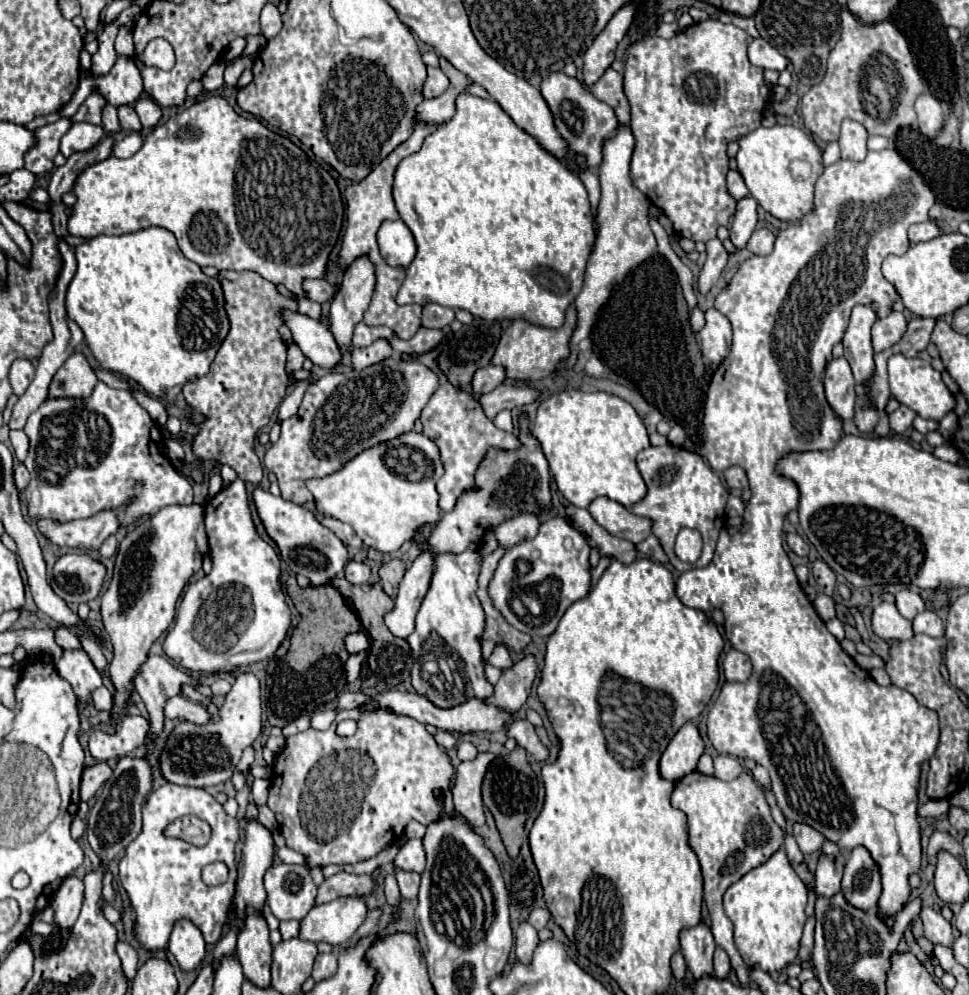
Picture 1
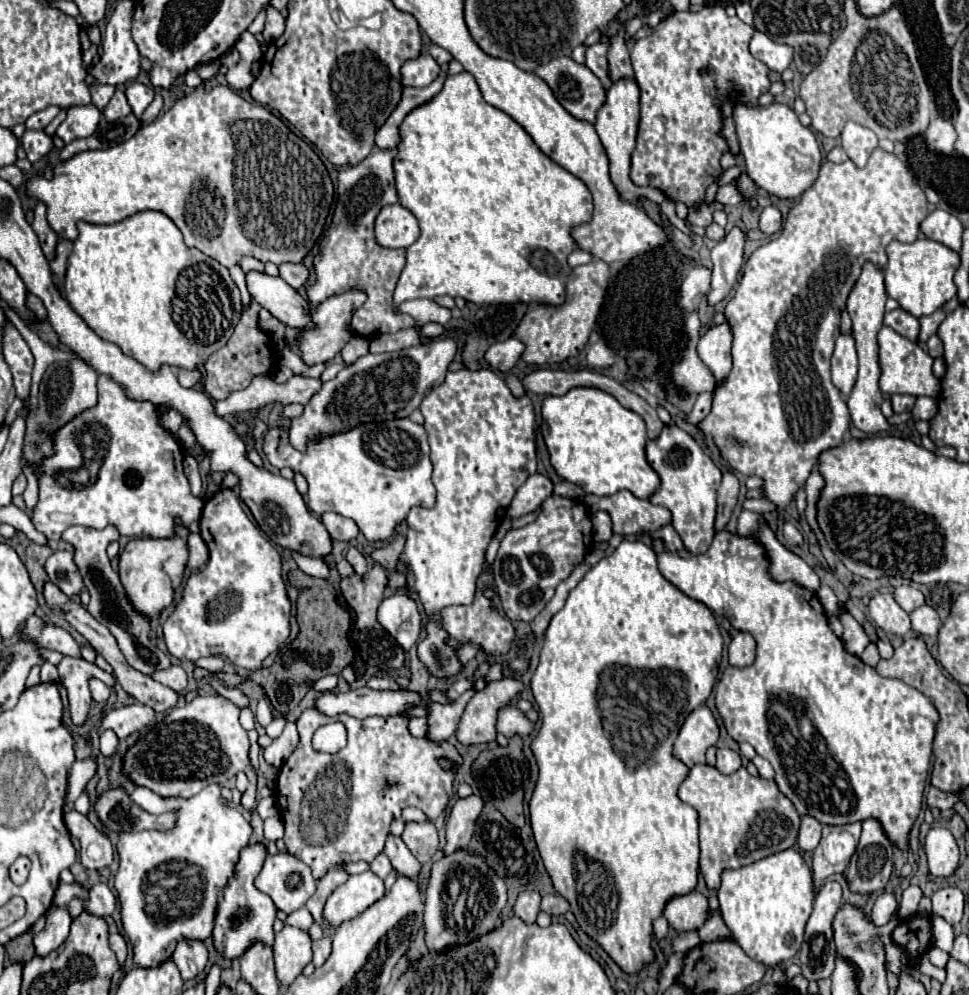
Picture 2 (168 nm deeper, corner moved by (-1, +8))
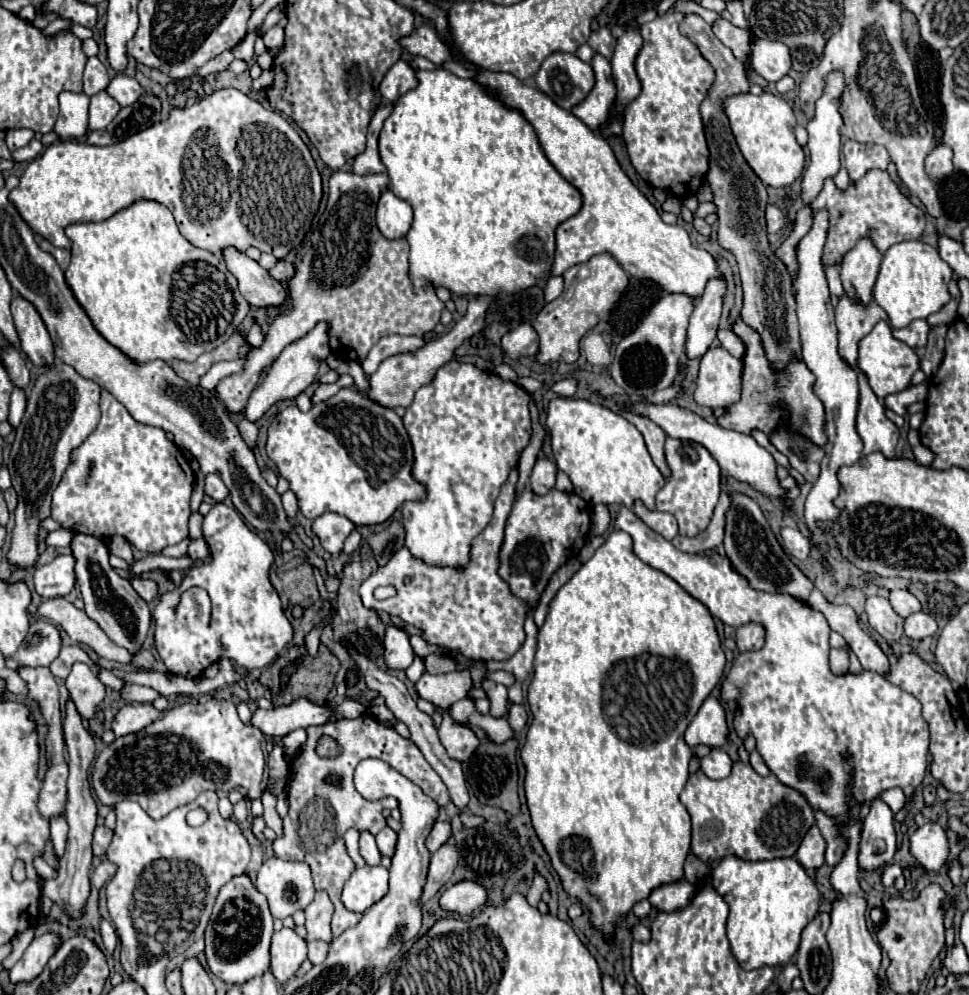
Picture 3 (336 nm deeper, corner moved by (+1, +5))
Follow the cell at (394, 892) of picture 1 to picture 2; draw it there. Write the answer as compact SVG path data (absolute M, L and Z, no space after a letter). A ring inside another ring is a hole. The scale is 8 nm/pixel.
M378 854L378 856L374 858L374 862L370 864L370 870L372 870L374 874L378 874L380 878L386 878L394 868L392 868L392 864L390 864L390 860L388 860L386 854Z

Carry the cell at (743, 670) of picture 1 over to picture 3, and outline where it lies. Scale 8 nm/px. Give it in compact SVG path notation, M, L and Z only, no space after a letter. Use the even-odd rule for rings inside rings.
M746 623L736 629L738 651L758 651L764 645L764 627L760 623Z

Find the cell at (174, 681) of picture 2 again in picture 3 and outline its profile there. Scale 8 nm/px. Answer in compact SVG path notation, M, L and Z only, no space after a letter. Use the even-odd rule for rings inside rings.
M54 597L54 599L42 601L38 609L32 613L32 617L52 621L54 625L62 627L72 641L90 645L104 659L112 659L120 663L130 663L132 659L128 650L124 647L116 647L116 643L112 643L108 635L104 635L98 623L88 619L88 615L76 609L66 597Z

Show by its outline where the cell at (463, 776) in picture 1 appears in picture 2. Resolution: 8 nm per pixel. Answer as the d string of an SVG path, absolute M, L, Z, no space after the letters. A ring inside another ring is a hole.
M468 796L468 798L458 798L448 814L446 820L446 848L444 854L450 854L458 848L466 848L474 828L476 828L476 820L480 818L484 808L484 800L480 796Z

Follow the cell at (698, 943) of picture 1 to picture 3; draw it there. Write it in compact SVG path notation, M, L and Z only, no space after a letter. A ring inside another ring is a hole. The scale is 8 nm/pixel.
M676 881L668 885L656 887L648 901L658 909L658 911L676 911L680 907L686 907L694 895L694 885L688 881Z

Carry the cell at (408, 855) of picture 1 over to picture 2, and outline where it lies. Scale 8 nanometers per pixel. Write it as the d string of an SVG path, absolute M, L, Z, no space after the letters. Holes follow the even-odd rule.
M410 822L410 824L406 824L402 840L408 846L408 850L422 864L430 864L432 858L436 856L436 850L438 850L438 830L436 830L436 826L432 822L424 822L424 824Z

